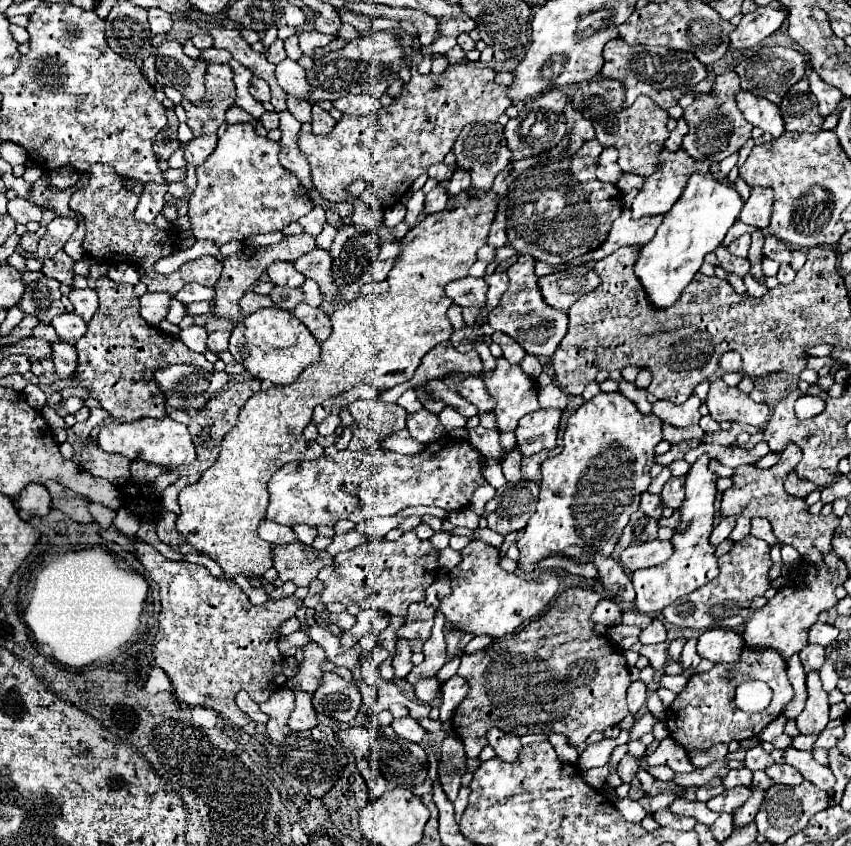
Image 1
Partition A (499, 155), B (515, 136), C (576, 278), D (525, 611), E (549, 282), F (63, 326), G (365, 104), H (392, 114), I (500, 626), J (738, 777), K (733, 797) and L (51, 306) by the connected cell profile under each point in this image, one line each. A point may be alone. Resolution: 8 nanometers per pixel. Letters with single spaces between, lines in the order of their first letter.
A
B
C E
D I
F
G
H
J
K
L

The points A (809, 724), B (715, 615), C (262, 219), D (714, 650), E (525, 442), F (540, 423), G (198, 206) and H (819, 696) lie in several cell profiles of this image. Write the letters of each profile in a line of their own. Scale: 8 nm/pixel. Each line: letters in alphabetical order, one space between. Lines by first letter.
A H
B
C G
D
E F

